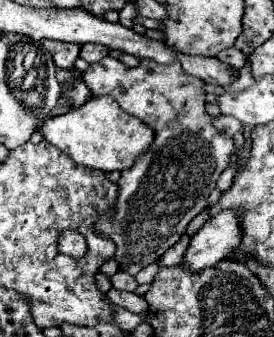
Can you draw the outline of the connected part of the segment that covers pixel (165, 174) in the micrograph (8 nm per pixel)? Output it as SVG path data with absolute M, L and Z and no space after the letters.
M106 56L100 62L90 64L90 68L82 76L94 96L102 96L102 94L112 96L124 112L138 116L156 132L156 138L150 150L144 156L140 156L132 168L122 172L122 178L118 182L120 194L116 200L116 218L114 220L100 218L96 224L96 232L102 232L104 236L116 242L114 260L120 264L120 270L134 276L140 272L140 268L152 264L170 246L174 246L178 238L186 232L186 226L190 224L190 220L202 212L208 200L208 194L216 186L218 176L224 172L224 168L230 162L234 140L216 132L216 128L212 126L212 118L206 114L206 108L204 108L204 96L206 96L202 90L204 82L194 76L188 76L178 62L170 66L140 62L140 66L128 68L122 62Z

